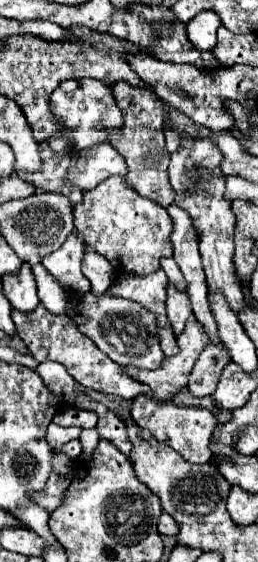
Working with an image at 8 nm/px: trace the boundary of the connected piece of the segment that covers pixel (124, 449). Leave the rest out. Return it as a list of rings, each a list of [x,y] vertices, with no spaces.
[[[79,393],[79,397],[77,397],[77,407],[79,407],[79,409],[85,409],[85,411],[97,413],[97,417],[99,417],[97,431],[99,431],[99,435],[101,435],[103,439],[111,441],[113,445],[117,445],[119,451],[129,457],[131,443],[129,443],[129,439],[127,439],[127,427],[125,427],[125,423],[123,423],[115,413],[111,413],[103,403],[87,397],[85,393]]]

